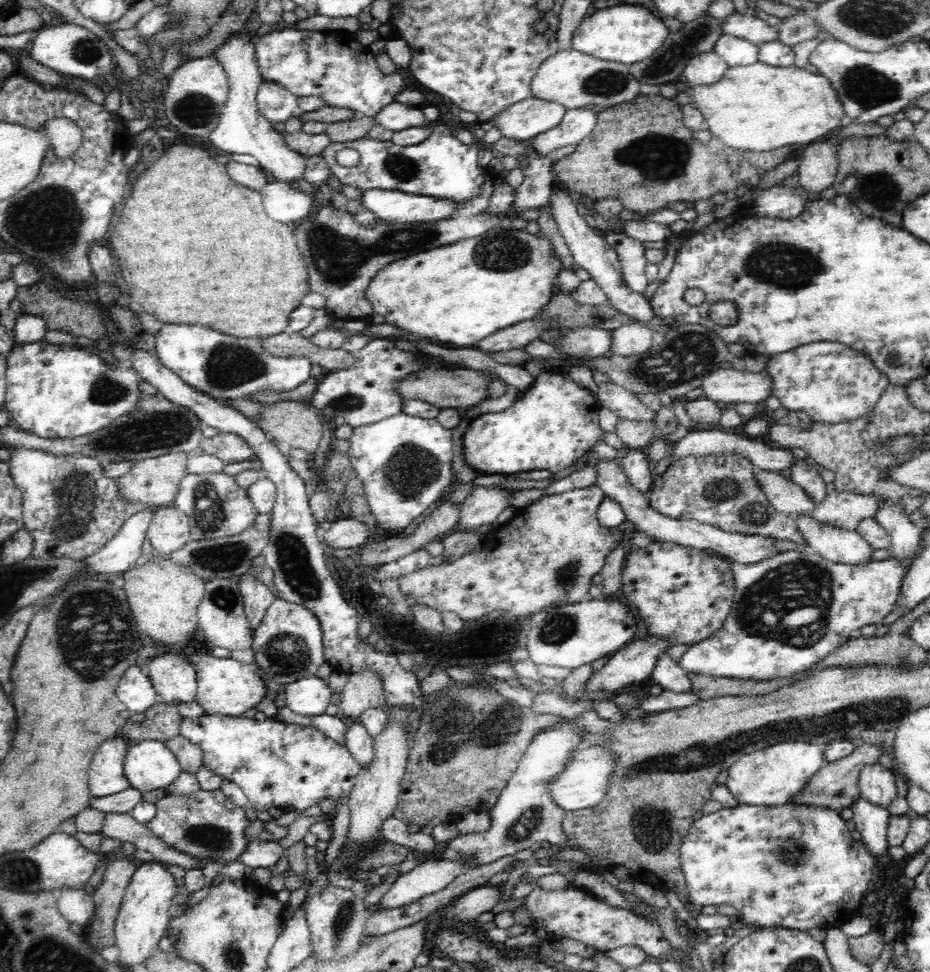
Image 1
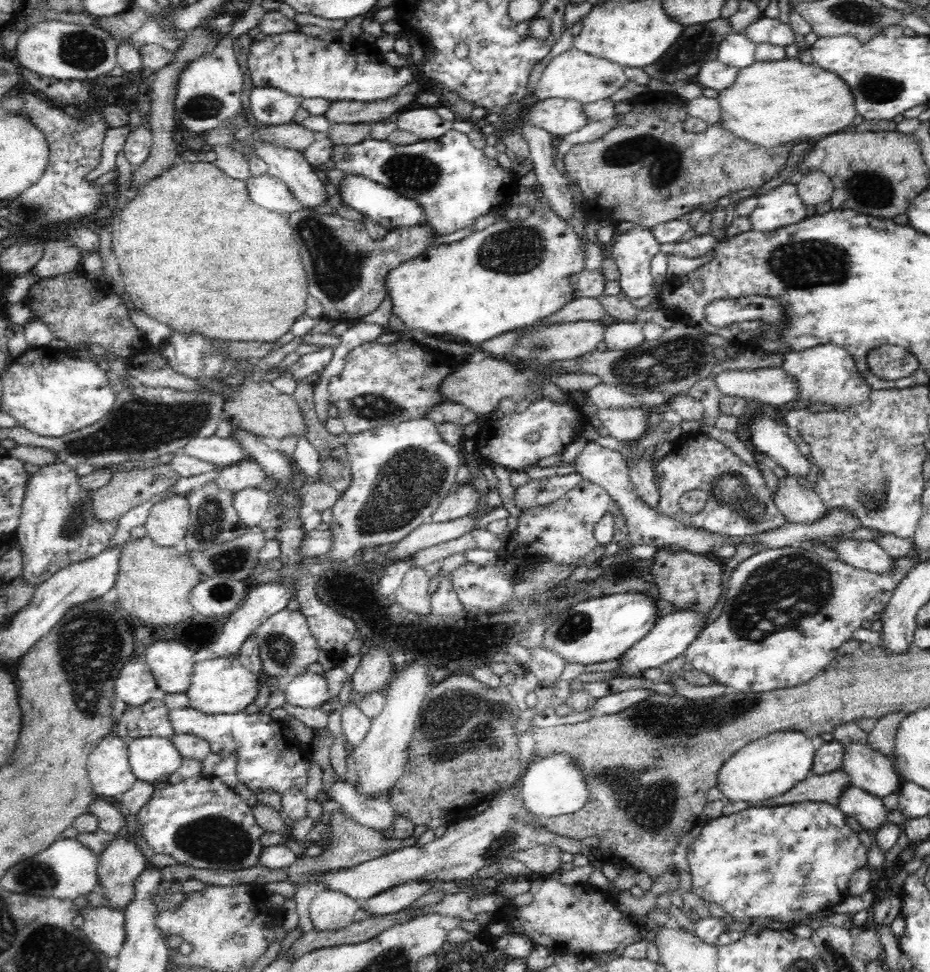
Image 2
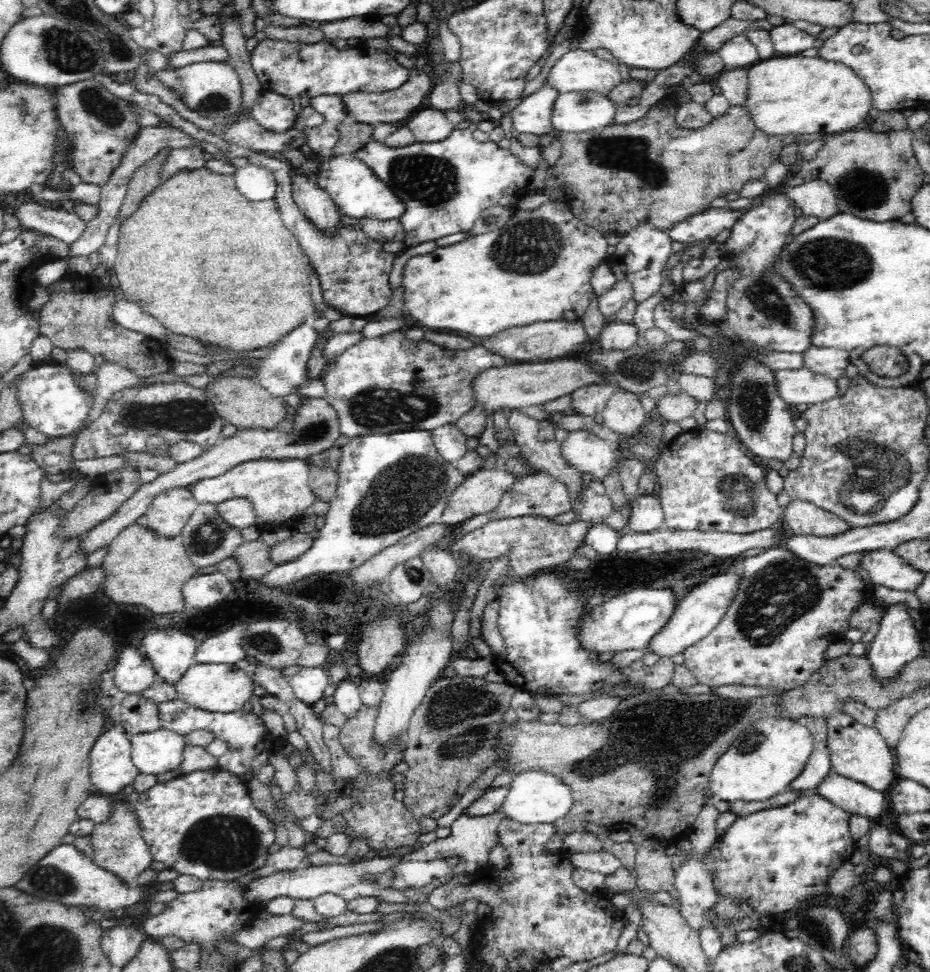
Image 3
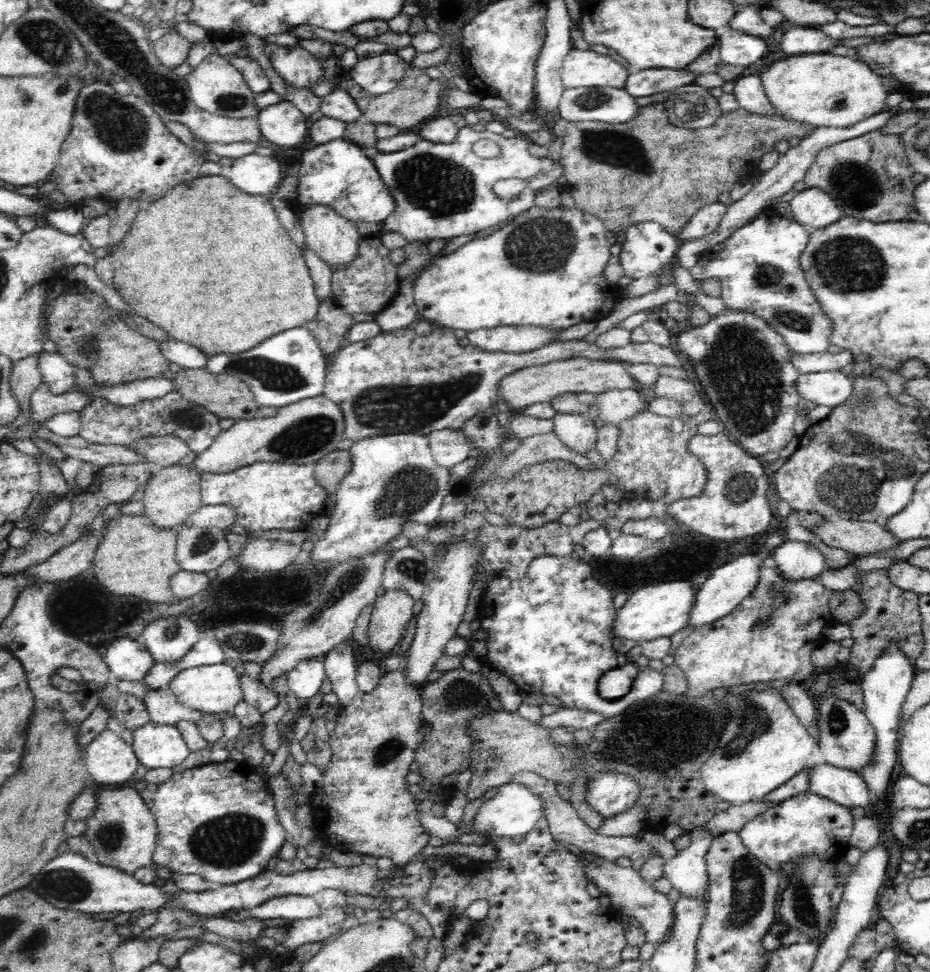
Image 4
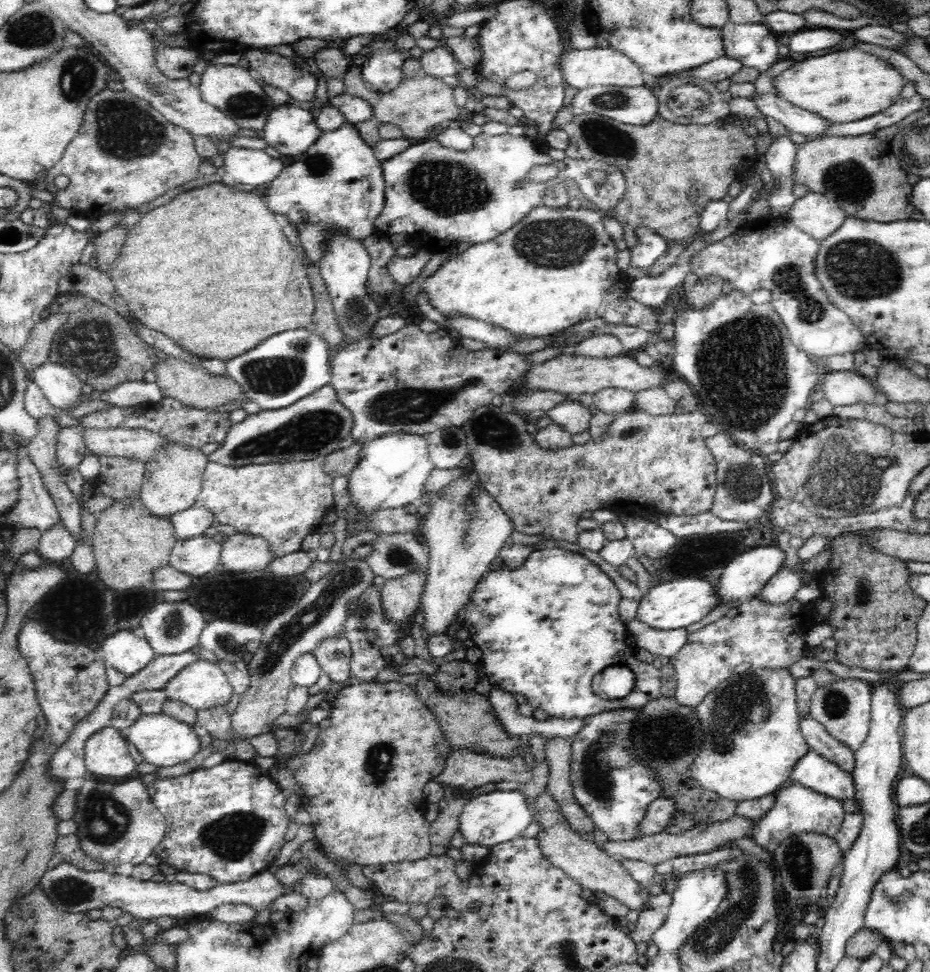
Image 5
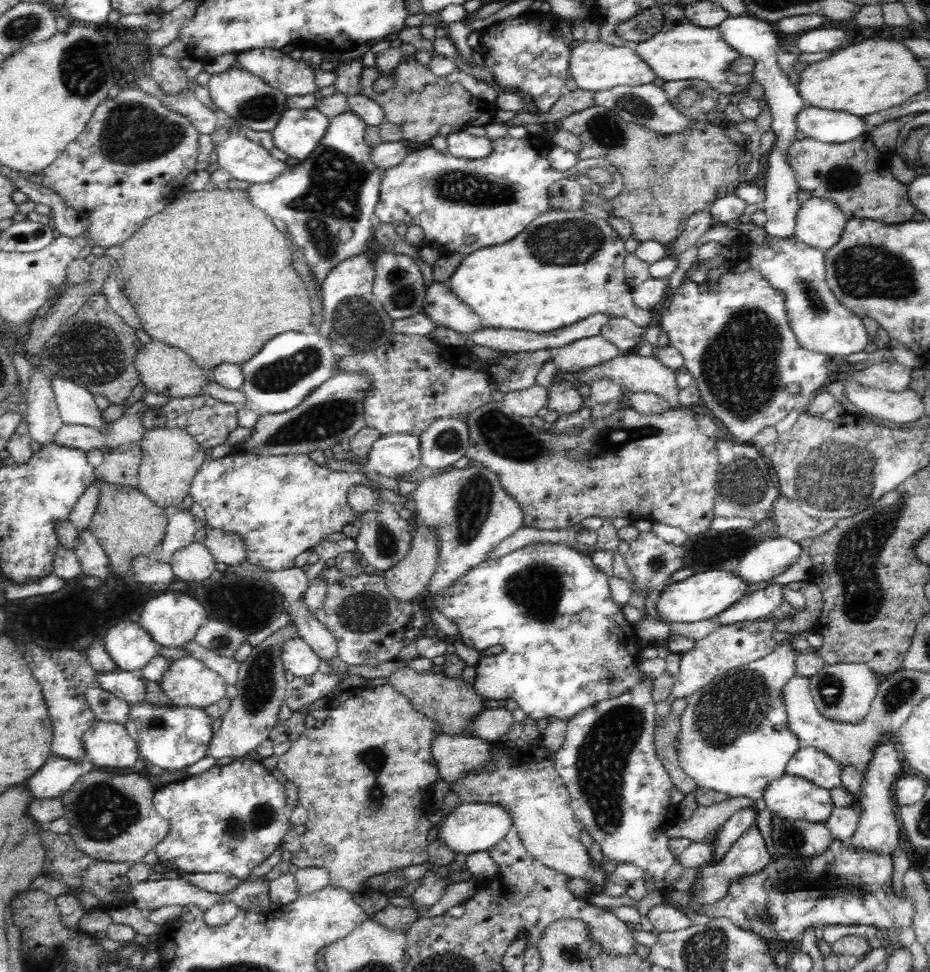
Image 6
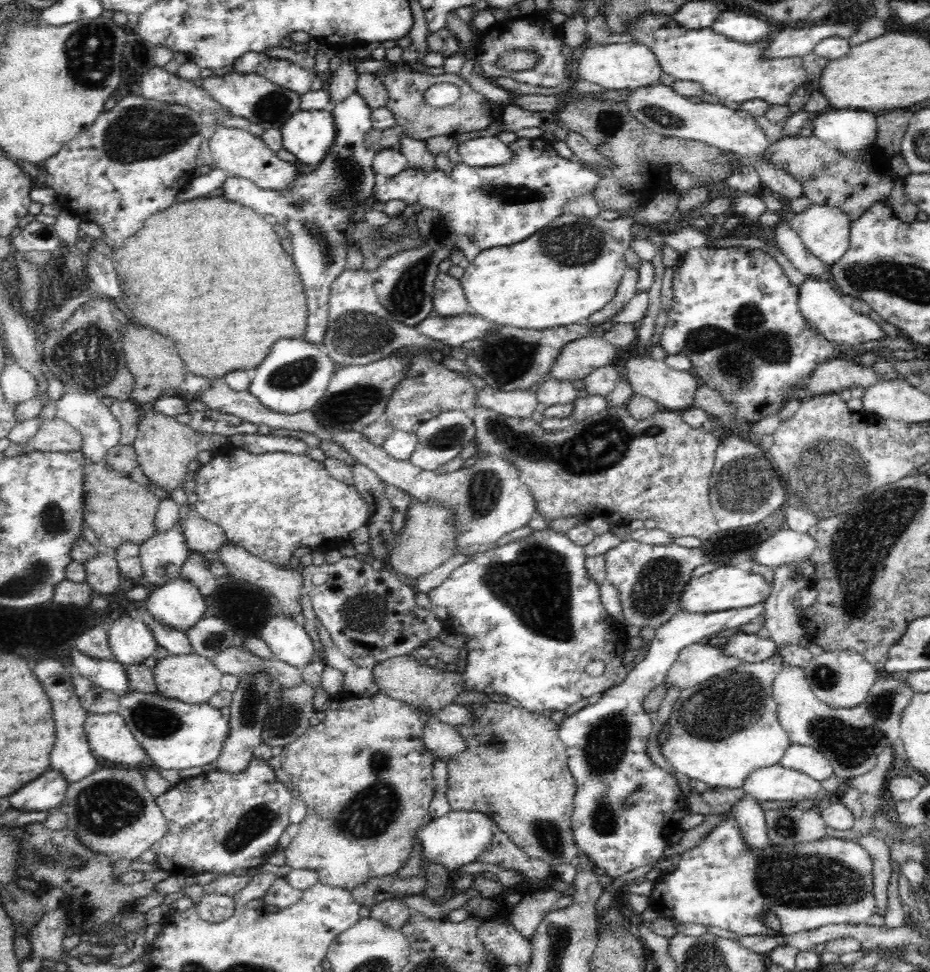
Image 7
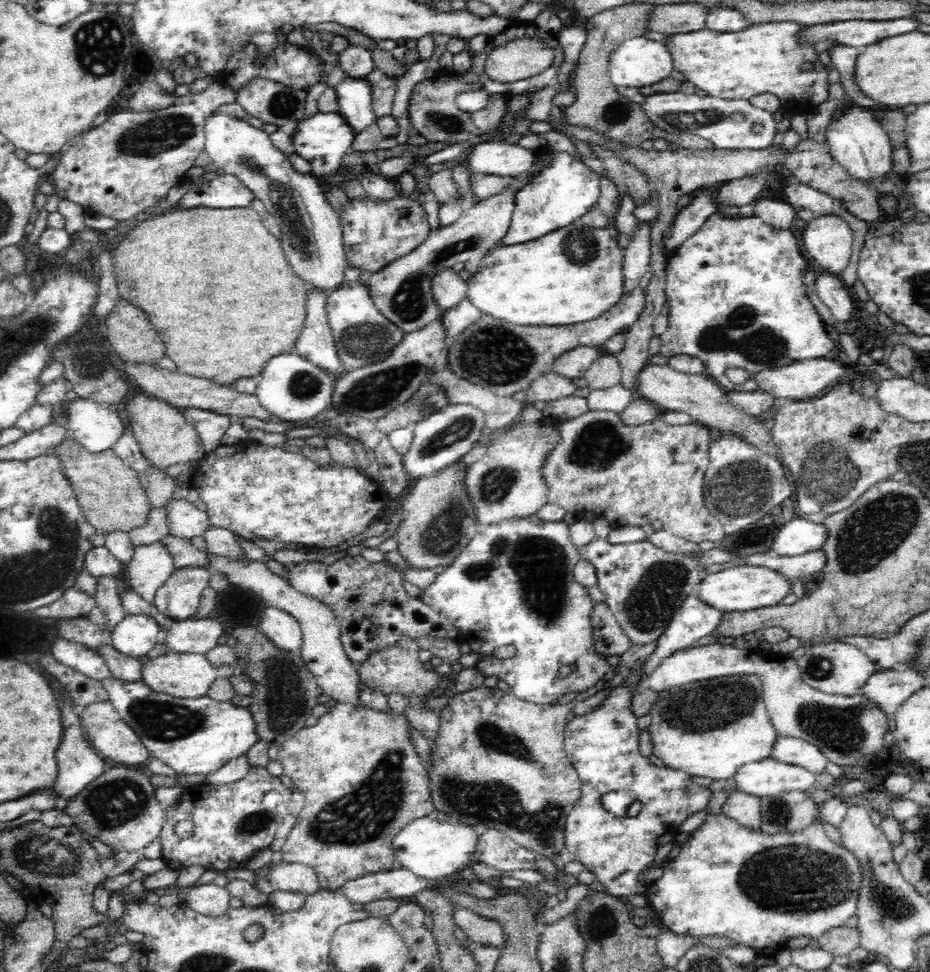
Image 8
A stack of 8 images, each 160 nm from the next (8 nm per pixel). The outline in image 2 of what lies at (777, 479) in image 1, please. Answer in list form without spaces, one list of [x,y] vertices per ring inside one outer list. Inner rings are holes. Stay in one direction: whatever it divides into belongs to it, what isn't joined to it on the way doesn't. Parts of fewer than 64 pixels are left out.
[[[790,475],[778,479],[773,501],[786,520],[792,523],[810,524],[828,512],[822,499],[812,489],[806,489]]]

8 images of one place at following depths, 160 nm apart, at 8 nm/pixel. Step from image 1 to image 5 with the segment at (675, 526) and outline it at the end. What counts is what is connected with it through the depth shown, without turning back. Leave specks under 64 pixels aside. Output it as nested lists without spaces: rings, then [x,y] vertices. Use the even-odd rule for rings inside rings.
[[[568,399],[546,412],[552,423],[560,423],[570,434],[580,434],[589,429],[590,410],[578,399]]]

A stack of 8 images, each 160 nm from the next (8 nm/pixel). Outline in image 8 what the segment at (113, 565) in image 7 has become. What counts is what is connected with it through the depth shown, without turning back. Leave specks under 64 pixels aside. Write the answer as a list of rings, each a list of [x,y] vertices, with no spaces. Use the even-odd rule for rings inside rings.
[[[99,576],[96,587],[96,604],[105,612],[106,632],[112,632],[114,627],[127,615],[118,595],[118,578],[116,576]]]

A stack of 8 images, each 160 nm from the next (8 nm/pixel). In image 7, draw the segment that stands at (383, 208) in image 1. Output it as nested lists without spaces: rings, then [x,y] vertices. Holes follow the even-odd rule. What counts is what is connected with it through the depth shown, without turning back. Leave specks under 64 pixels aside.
[[[355,91],[330,107],[336,122],[337,136],[328,156],[308,174],[296,176],[296,186],[286,194],[258,188],[252,181],[228,177],[222,184],[221,198],[256,210],[262,216],[271,214],[291,234],[292,258],[299,270],[307,296],[308,319],[302,338],[308,345],[324,346],[328,330],[329,294],[334,279],[346,270],[350,244],[345,244],[346,230],[352,224],[356,208],[374,202],[376,173],[372,166],[375,151],[364,145],[366,133],[373,128],[372,108]]]

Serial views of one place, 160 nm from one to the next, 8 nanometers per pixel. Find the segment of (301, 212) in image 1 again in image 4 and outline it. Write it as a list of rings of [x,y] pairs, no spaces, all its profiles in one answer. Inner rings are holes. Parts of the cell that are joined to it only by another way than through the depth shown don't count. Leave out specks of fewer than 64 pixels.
[[[252,153],[233,159],[229,181],[246,194],[269,198],[283,180],[280,163],[270,155]]]

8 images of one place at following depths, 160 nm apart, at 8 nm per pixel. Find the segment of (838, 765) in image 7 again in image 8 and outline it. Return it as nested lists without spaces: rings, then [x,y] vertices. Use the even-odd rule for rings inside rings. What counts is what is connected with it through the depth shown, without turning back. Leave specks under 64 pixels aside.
[[[706,644],[682,649],[667,655],[650,672],[641,686],[656,692],[682,686],[697,680],[728,675],[755,676],[761,688],[761,700],[766,705],[767,716],[776,729],[777,736],[800,738],[814,743],[827,758],[843,768],[856,766],[864,756],[882,750],[882,740],[892,727],[888,713],[862,694],[837,695],[816,690],[802,680],[796,659],[782,653],[759,648],[742,649],[733,644]]]

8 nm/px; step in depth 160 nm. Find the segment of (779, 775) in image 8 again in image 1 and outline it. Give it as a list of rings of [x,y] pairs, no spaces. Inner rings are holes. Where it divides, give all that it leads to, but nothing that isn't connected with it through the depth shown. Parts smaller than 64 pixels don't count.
[[[738,804],[735,808],[722,808],[718,812],[712,812],[696,820],[690,828],[689,834],[684,843],[681,844],[681,870],[684,878],[684,889],[686,899],[704,906],[719,906],[728,904],[738,910],[738,920],[746,922],[748,927],[754,930],[765,927],[780,927],[786,929],[797,929],[802,932],[819,928],[841,928],[847,920],[852,920],[861,910],[862,899],[868,892],[868,882],[873,879],[876,873],[876,859],[874,859],[868,849],[861,841],[852,839],[852,832],[846,827],[846,822],[837,811],[826,807],[814,807],[811,805],[788,804],[785,806],[751,806]]]

